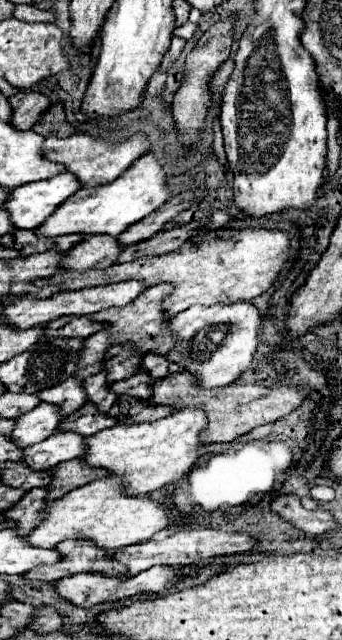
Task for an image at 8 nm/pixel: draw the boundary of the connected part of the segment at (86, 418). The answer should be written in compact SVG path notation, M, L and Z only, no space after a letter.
M86 402L80 410L66 416L58 430L60 432L62 430L72 430L72 432L78 432L78 434L84 434L84 436L92 436L94 432L98 432L102 428L112 428L114 424L118 424L116 418L112 418L110 414L100 412L96 408L96 404Z

